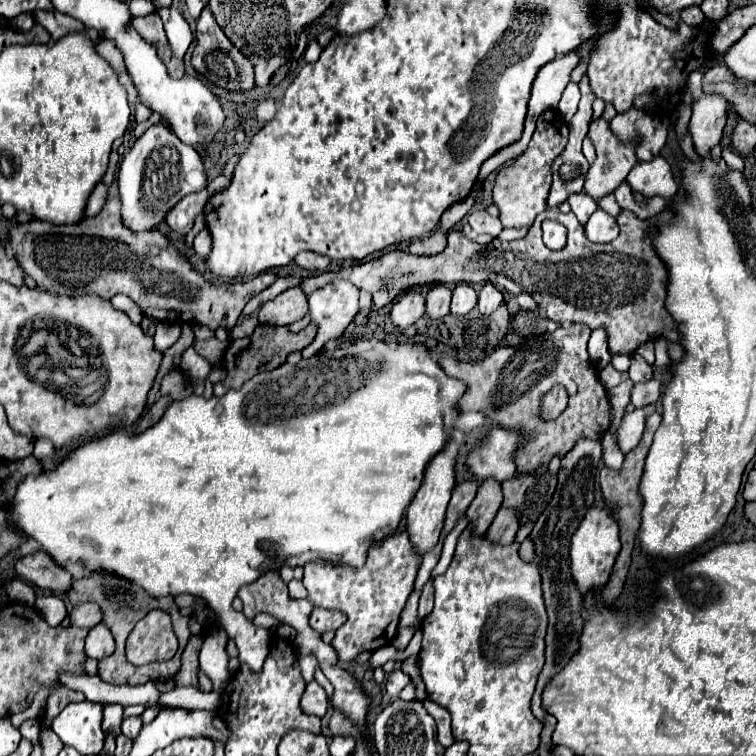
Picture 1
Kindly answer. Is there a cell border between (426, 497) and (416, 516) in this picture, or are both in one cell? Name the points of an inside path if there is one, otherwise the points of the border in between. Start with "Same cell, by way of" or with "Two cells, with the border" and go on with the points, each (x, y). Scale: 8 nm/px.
Same cell, by way of (419, 507)

